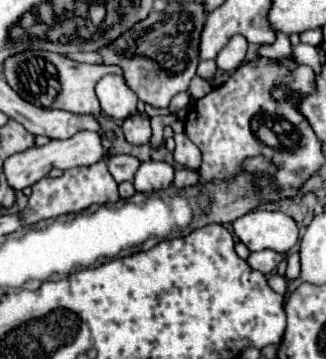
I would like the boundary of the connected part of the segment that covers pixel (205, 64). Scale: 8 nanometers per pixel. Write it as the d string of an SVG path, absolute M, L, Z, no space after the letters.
M202 60L200 64L198 64L198 70L196 70L196 74L200 76L200 78L204 78L204 80L212 80L214 78L214 74L216 74L216 62L214 60Z

